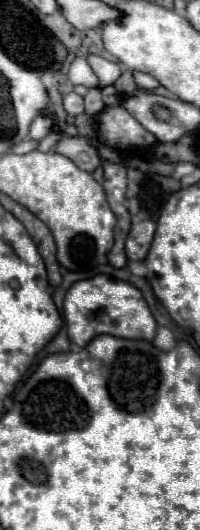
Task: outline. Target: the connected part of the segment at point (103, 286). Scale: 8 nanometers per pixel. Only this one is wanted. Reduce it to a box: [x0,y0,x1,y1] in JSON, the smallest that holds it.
[63,275,157,347]

